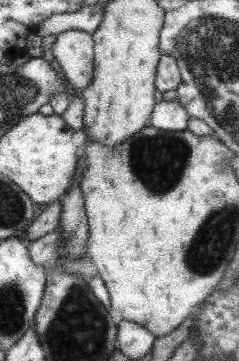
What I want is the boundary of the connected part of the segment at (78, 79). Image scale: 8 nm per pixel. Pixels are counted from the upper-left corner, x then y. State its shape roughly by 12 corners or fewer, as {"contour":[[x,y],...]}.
{"contour":[[67,30],[29,58],[53,56],[78,93],[93,79],[90,33]]}

